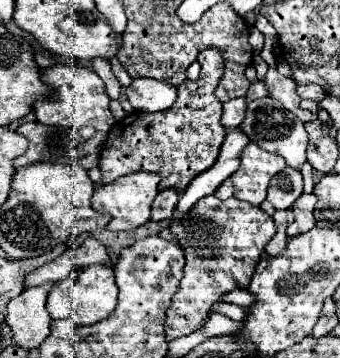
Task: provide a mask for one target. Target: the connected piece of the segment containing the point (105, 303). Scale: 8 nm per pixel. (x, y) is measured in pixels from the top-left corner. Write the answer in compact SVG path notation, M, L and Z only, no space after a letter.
M96 264L96 266L82 268L76 280L66 278L56 282L48 294L46 308L54 320L68 318L78 326L86 326L86 324L94 324L108 318L116 306L116 296L118 296L118 288L114 282L114 268Z

